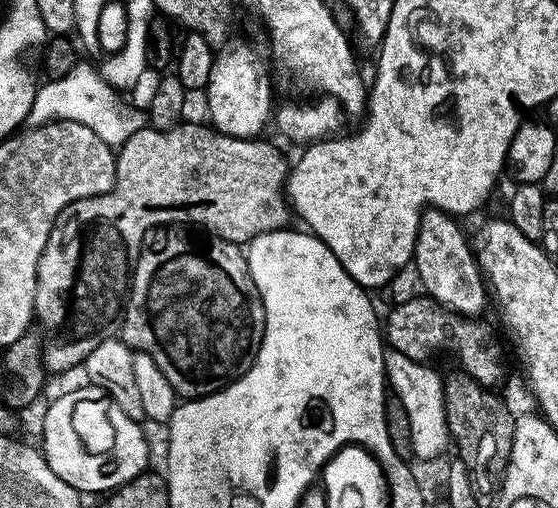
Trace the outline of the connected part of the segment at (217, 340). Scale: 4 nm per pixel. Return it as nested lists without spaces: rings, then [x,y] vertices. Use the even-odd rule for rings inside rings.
[[[186,224],[154,226],[146,233],[124,302],[120,337],[131,350],[156,360],[156,368],[164,372],[175,395],[186,400],[202,398],[244,376],[262,347],[265,323],[262,301],[239,243],[225,242],[223,238],[199,232]]]

